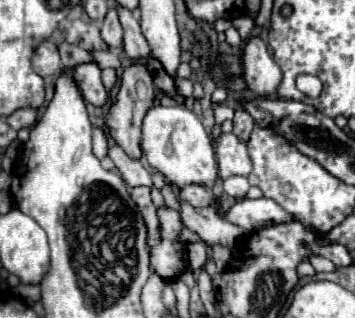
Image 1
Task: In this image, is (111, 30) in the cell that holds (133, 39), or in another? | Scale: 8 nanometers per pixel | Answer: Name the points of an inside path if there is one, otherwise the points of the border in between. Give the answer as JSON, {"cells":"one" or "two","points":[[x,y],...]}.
{"cells":"two","points":[[110,8],[114,9],[118,13],[119,21],[123,28],[123,49],[121,51]]}

